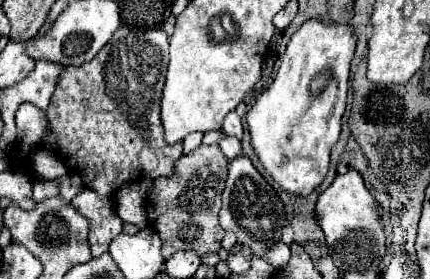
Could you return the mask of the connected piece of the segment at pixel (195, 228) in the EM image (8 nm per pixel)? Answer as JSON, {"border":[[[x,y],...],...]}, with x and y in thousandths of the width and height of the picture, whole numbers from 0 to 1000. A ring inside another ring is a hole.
{"border":[[[467,520],[453,541],[416,563],[407,620],[398,634],[370,634],[356,649],[356,692],[347,728],[356,735],[356,806],[377,846],[377,914],[393,928],[421,892],[444,892],[463,921],[477,907],[505,907],[523,842],[509,806],[514,692],[528,642],[528,570],[505,520]]]}

